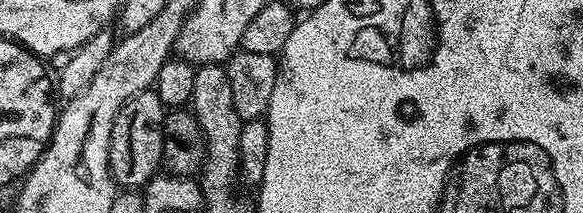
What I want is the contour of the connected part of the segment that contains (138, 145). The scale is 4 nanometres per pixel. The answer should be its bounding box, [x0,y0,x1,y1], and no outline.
[110,89,167,189]

